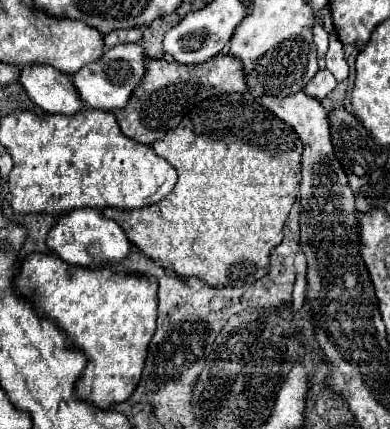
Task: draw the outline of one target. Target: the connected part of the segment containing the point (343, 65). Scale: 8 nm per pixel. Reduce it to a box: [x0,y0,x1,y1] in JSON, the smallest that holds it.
[325,33,349,81]

